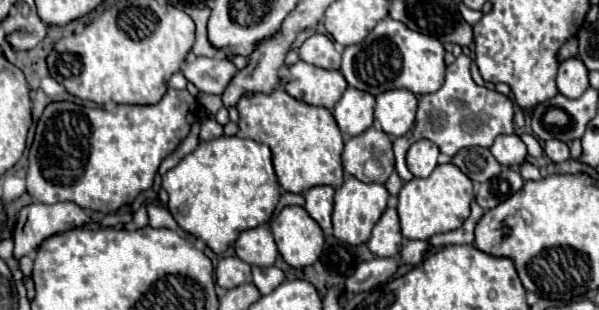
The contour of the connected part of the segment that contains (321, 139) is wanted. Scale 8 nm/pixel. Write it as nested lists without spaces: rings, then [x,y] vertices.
[[[275,87],[271,93],[253,93],[253,97],[241,97],[237,103],[239,129],[245,137],[269,145],[273,153],[273,167],[279,185],[291,193],[305,193],[315,185],[339,187],[343,183],[341,151],[343,135],[333,121],[333,113],[325,107],[305,105],[295,97],[289,97],[285,89]]]

